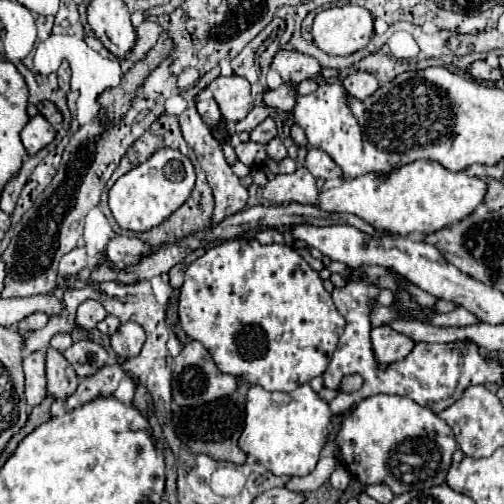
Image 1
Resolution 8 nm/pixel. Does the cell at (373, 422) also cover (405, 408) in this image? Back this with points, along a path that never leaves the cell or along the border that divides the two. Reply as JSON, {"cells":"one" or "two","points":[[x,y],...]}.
{"cells":"one","points":[[390,424]]}

